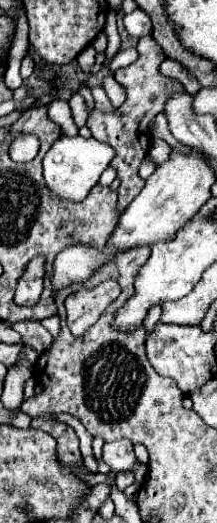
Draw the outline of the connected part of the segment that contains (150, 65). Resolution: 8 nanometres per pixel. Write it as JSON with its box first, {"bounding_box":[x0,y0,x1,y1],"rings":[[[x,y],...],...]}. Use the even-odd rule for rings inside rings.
{"bounding_box":[87,36,185,210],"rings":[[[143,36],[139,40],[137,50],[139,50],[139,60],[127,68],[119,68],[119,84],[127,88],[127,102],[119,110],[113,110],[111,114],[101,114],[93,110],[87,118],[87,128],[91,130],[93,138],[109,144],[115,150],[115,158],[111,160],[111,166],[117,170],[117,178],[121,180],[121,186],[119,186],[119,208],[121,210],[125,210],[129,202],[141,192],[143,182],[145,182],[139,178],[139,166],[149,152],[149,140],[151,140],[149,128],[147,128],[149,120],[157,112],[163,110],[171,94],[185,92],[181,82],[167,78],[159,72],[159,64],[165,60],[165,54],[151,36]],[[141,122],[143,122],[143,132],[141,132]]]}

